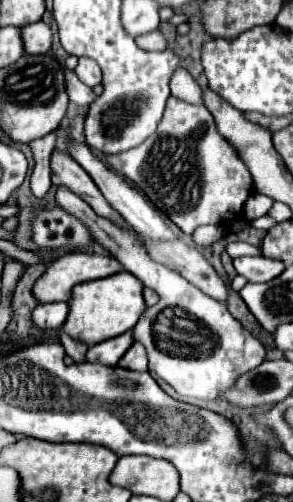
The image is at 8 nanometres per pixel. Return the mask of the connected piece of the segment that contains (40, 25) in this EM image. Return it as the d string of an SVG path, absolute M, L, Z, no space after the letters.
M36 22L20 28L24 38L24 50L26 54L44 54L52 46L52 30L46 22Z

